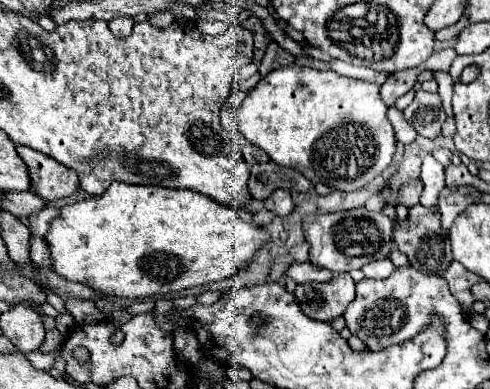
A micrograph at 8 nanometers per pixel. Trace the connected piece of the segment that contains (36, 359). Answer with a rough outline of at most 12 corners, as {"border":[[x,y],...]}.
{"border":[[58,349],[50,355],[40,351],[26,354],[32,366],[47,371],[53,367],[55,358],[61,355]]}

